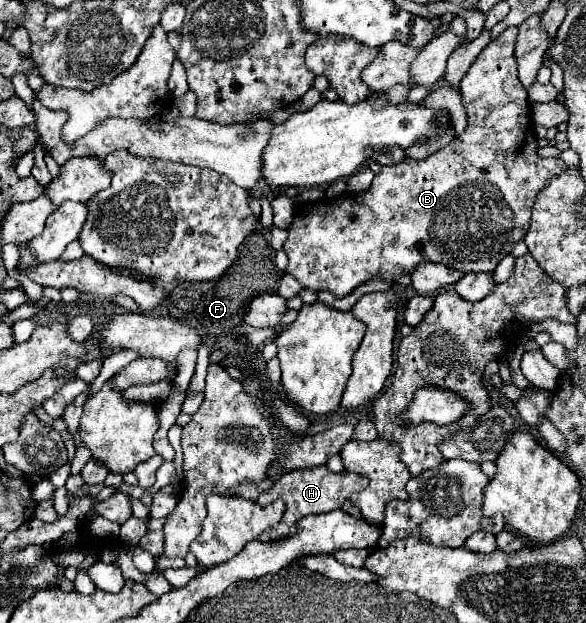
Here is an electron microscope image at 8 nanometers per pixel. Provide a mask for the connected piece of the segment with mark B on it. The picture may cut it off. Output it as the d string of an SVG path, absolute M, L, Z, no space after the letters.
M516 26L506 28L478 54L460 80L460 92L468 112L468 128L464 134L424 160L404 158L400 164L384 166L366 192L340 198L336 206L332 202L320 202L318 206L310 204L298 210L288 228L284 252L288 254L286 272L292 274L302 288L314 292L330 290L336 298L344 298L366 280L394 280L400 274L410 274L422 260L440 262L464 274L494 272L512 244L524 240L530 226L534 196L546 180L552 174L560 174L566 164L560 158L540 158L536 154L538 142L532 130L532 112L516 72L516 34Z

